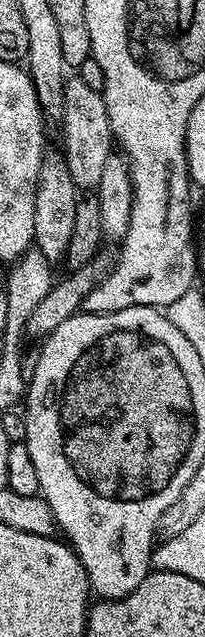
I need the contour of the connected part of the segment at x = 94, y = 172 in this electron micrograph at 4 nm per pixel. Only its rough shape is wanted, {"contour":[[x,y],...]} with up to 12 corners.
{"contour":[[80,76],[62,88],[62,150],[75,187],[97,188],[110,117]]}

